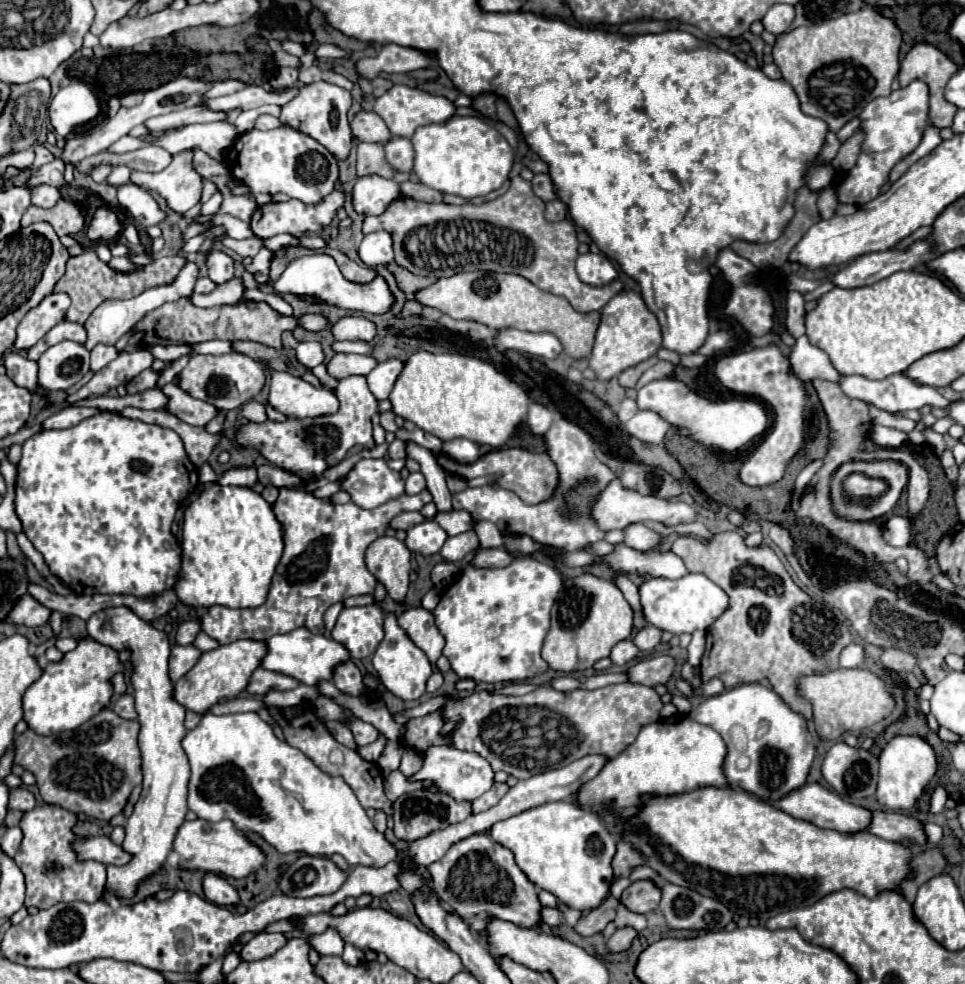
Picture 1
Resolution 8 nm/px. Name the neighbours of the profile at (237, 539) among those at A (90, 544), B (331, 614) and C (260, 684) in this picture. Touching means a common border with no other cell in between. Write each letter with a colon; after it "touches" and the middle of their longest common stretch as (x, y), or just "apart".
A: touches (181, 564)
B: apart
C: apart

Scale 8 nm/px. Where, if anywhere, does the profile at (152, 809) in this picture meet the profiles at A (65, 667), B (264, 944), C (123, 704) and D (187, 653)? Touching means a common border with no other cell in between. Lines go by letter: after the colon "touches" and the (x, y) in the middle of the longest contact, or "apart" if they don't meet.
A: touches (103, 643)
B: apart
C: touches (135, 707)
D: touches (169, 667)

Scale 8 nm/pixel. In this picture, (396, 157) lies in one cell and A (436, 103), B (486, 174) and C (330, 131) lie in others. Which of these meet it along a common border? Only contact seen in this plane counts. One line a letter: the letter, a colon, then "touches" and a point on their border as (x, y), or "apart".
A: touches (401, 136)
B: touches (414, 155)
C: apart

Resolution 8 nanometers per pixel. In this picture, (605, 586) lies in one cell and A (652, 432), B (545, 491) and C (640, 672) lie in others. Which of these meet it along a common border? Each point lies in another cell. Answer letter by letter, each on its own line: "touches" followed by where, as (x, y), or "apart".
A: apart
B: apart
C: apart

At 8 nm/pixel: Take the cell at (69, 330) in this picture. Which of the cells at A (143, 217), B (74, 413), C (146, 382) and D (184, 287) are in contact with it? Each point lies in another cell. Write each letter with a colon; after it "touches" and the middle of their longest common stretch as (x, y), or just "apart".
A: apart
B: apart
C: apart
D: touches (86, 332)

